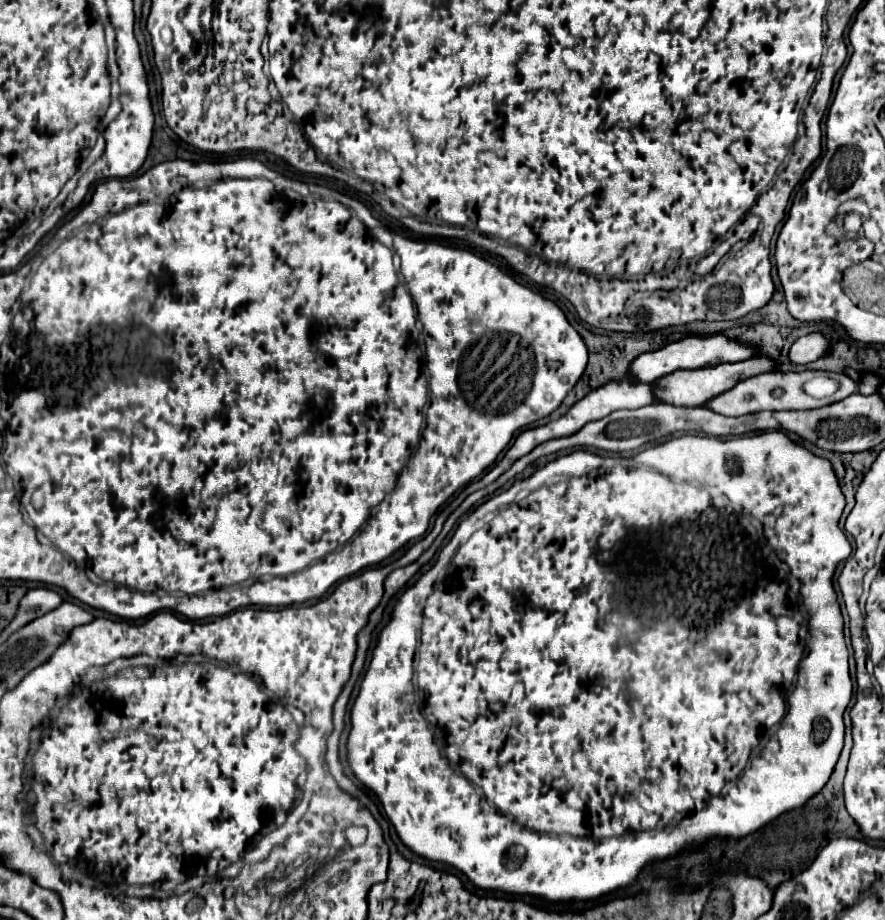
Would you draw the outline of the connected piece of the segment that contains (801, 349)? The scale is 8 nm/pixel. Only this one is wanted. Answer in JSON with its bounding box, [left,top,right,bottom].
[790,333,832,365]

